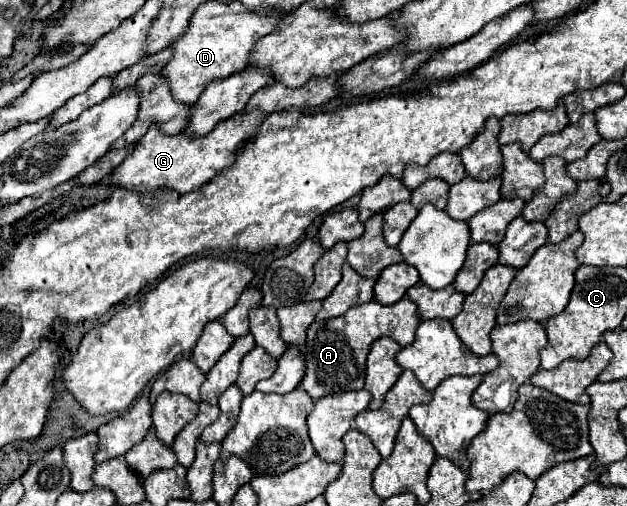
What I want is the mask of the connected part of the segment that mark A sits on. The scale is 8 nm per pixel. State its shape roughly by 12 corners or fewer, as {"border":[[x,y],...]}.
{"border":[[410,299],[316,321],[300,387],[316,401],[364,389],[370,343],[414,341]]}

